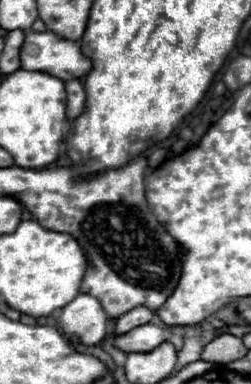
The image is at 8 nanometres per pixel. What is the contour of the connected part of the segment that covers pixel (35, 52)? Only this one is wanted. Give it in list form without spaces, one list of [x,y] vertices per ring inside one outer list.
[[[50,30],[26,32],[26,40],[20,50],[24,70],[40,70],[60,80],[74,80],[90,72],[90,58],[82,56],[76,42],[62,40]]]

